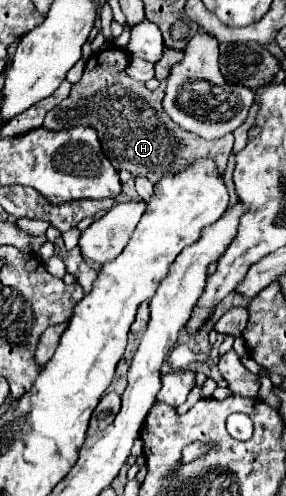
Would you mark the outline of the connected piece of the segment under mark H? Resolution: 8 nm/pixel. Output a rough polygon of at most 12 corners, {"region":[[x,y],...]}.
{"region":[[94,53],[48,129],[92,125],[104,155],[150,183],[198,159],[224,173],[234,135],[180,129],[130,53]]}

